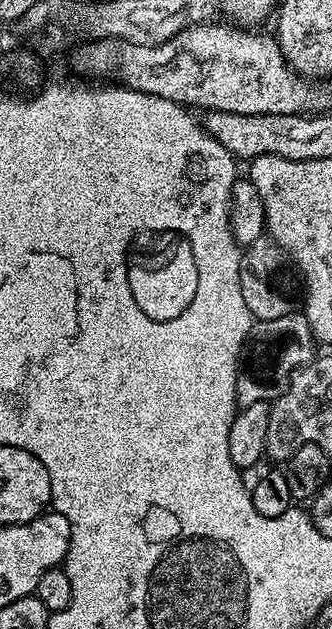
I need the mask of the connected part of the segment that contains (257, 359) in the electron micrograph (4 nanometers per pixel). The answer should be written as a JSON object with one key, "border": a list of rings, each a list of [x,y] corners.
{"border":[[[293,312],[280,316],[274,320],[265,322],[257,321],[244,341],[244,348],[240,355],[240,369],[236,371],[236,400],[241,407],[248,406],[254,401],[273,403],[278,395],[288,387],[288,381],[292,379],[292,373],[299,366],[306,366],[314,357],[314,339],[310,324],[303,316],[303,313]]]}

